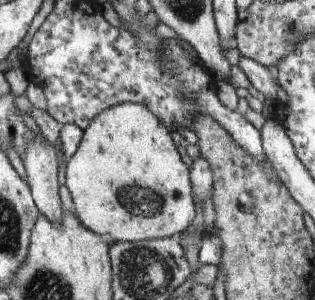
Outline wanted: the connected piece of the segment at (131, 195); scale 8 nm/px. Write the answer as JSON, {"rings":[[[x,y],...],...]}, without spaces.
{"rings":[[[117,104],[115,107],[107,108],[106,111],[100,112],[98,116],[91,122],[91,126],[83,130],[83,138],[80,141],[79,148],[74,156],[68,159],[66,167],[66,186],[72,196],[74,202],[75,215],[79,217],[79,221],[92,232],[99,234],[105,238],[109,238],[112,243],[117,242],[140,242],[143,240],[156,240],[168,237],[178,237],[188,226],[192,224],[194,218],[194,202],[192,202],[192,194],[190,194],[190,177],[191,172],[184,166],[178,148],[174,146],[174,140],[168,132],[168,128],[163,120],[159,119],[155,113],[143,104]]]}

